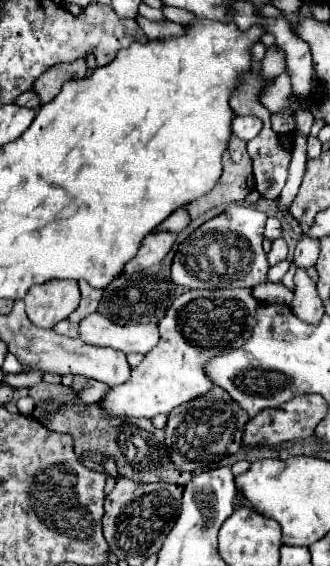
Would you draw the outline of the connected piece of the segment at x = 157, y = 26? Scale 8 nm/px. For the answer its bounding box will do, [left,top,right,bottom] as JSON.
[136,16,184,38]

